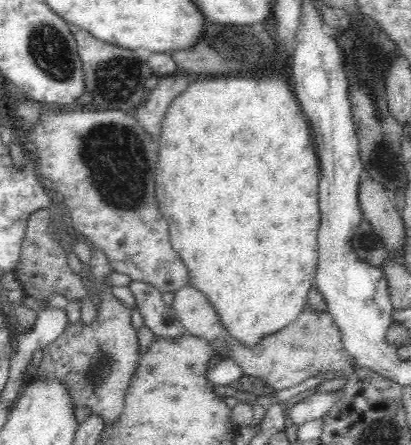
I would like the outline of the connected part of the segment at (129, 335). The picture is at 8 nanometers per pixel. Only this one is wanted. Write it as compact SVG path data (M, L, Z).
M93 250L86 273L103 284L103 290L95 294L98 301L96 318L89 326L82 326L80 320L67 326L55 342L42 349L43 358L36 370L40 380L60 380L74 407L88 407L90 415L104 420L104 428L112 425L125 409L125 395L139 363L137 331L131 324L131 309L112 296L110 285L101 279L107 272L112 272L112 266L108 266L108 260L100 250Z

